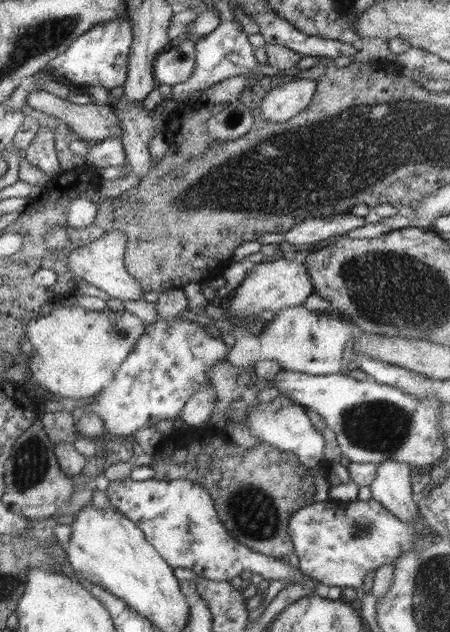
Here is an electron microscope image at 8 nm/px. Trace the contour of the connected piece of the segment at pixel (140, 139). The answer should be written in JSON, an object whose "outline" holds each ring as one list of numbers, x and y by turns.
{"outline":[[122,94,117,100,117,105,114,107,115,116,119,118,121,122,121,128,123,128,122,145,128,159,128,163,131,165,131,172,123,177,120,177,117,181,111,183,102,182,99,190,105,197,117,197,120,196,125,190,133,189,135,185,139,185,139,181,151,171,153,167,153,157,149,152,149,142,155,135,164,133,166,130,166,122,169,120,170,115,161,114,158,117,152,117,150,111,147,111,143,107,143,103,131,103,125,94]]}

